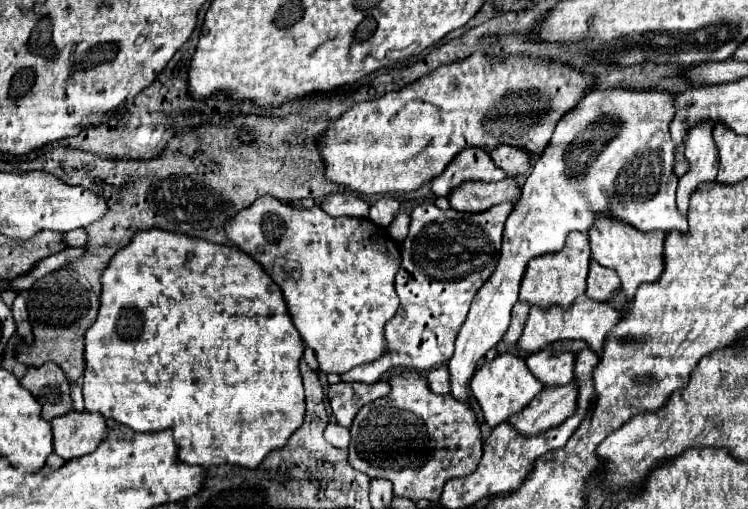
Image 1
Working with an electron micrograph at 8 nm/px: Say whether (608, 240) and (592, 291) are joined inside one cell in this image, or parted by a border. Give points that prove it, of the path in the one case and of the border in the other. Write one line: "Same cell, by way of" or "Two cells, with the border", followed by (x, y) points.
Two cells, with the border (592, 259), (595, 259), (599, 264), (601, 264), (601, 266), (612, 268), (617, 273), (617, 276), (619, 276), (620, 278), (622, 289)

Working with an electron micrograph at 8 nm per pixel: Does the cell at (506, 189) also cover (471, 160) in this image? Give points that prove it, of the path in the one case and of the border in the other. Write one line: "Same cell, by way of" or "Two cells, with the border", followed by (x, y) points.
Two cells, with the border (447, 197), (450, 195), (450, 191), (454, 191), (459, 184), (469, 180), (490, 182), (501, 181), (508, 177)

